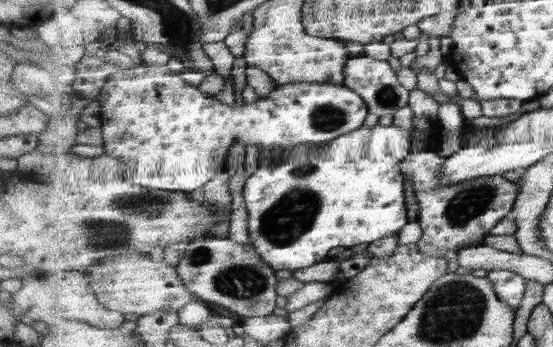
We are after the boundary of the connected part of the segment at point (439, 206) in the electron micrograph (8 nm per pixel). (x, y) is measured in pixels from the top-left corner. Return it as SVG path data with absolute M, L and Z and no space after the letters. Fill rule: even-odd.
M412 147L410 154L400 162L402 175L405 181L410 181L414 187L415 197L419 204L418 222L423 227L423 236L417 244L420 247L422 255L444 257L450 251L456 252L462 244L468 244L475 239L484 239L490 235L490 231L502 221L502 219L513 216L514 205L520 197L522 191L522 182L514 182L502 176L484 176L478 177L452 186L442 186L442 167L446 163L447 157L438 155L438 148L426 150L428 147Z

